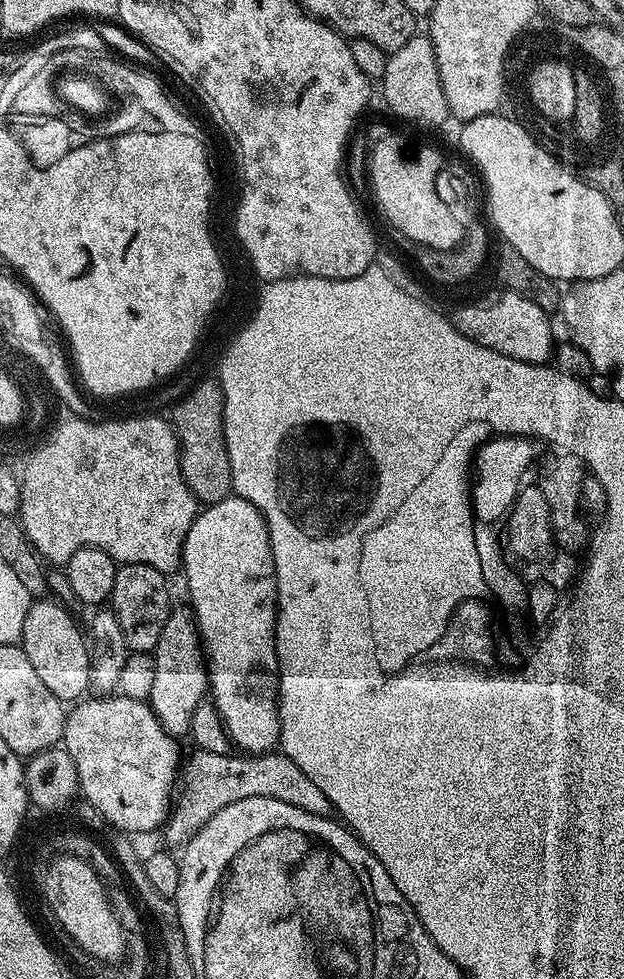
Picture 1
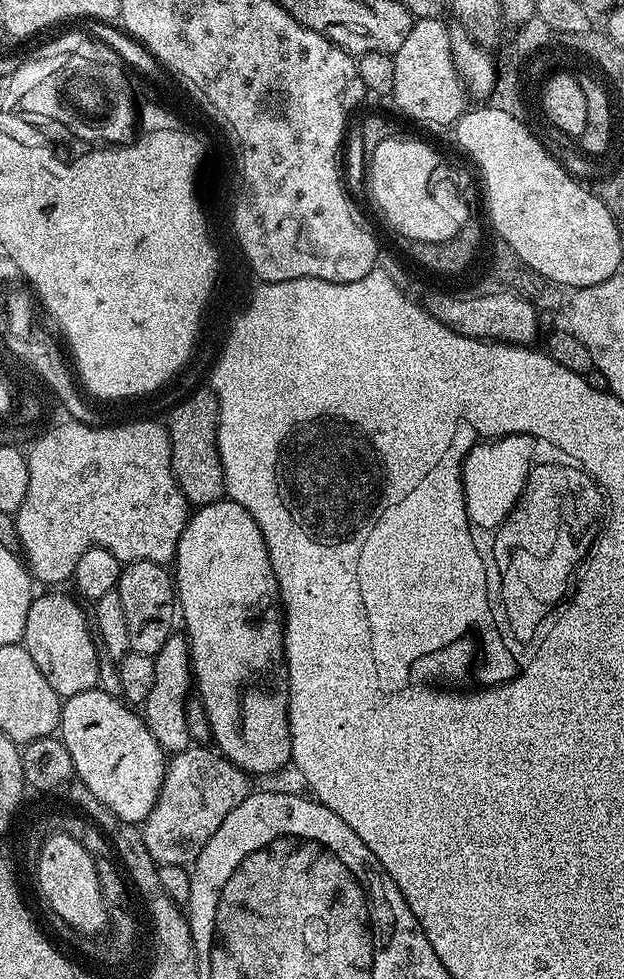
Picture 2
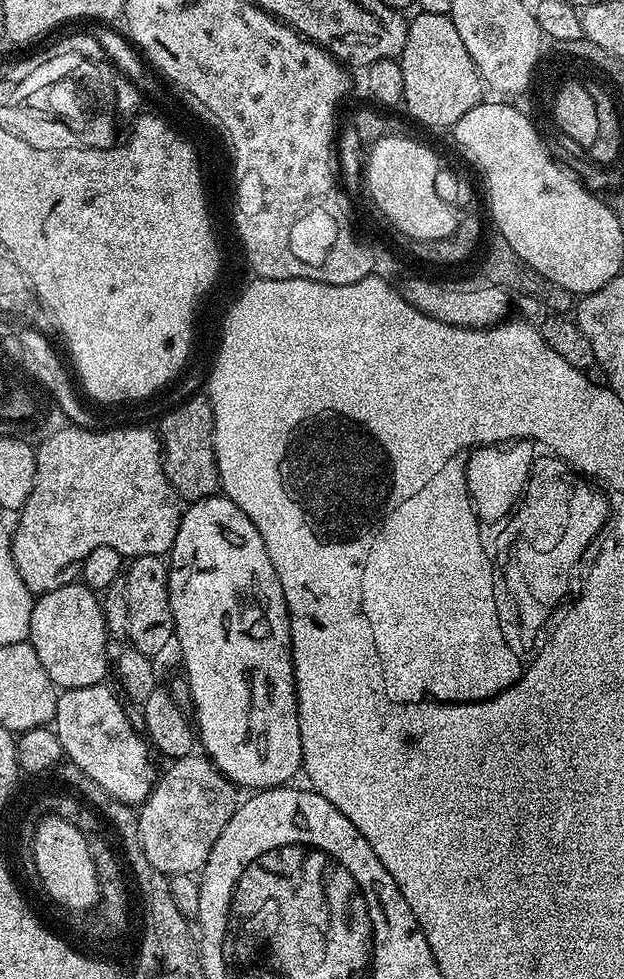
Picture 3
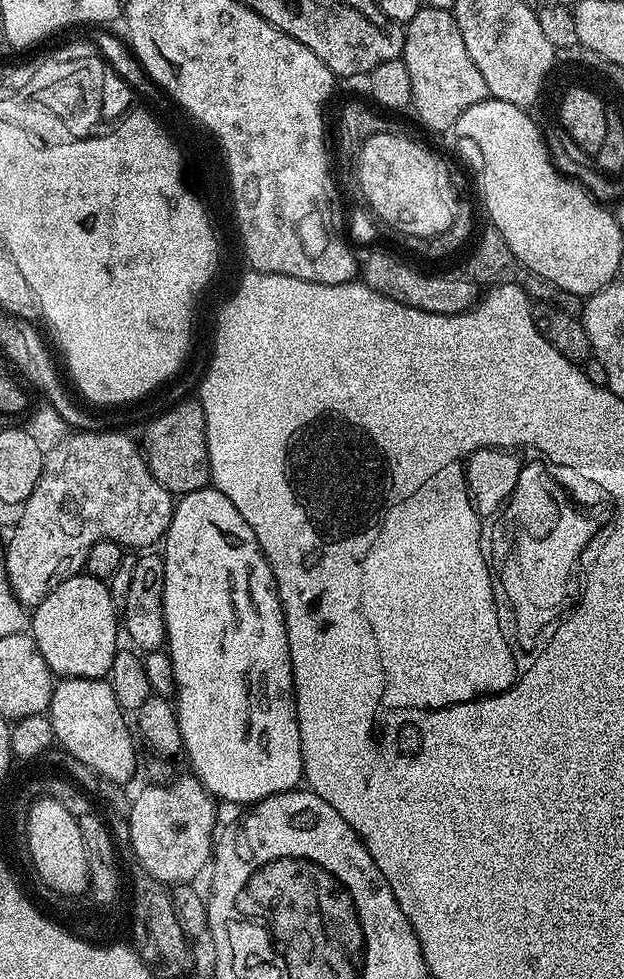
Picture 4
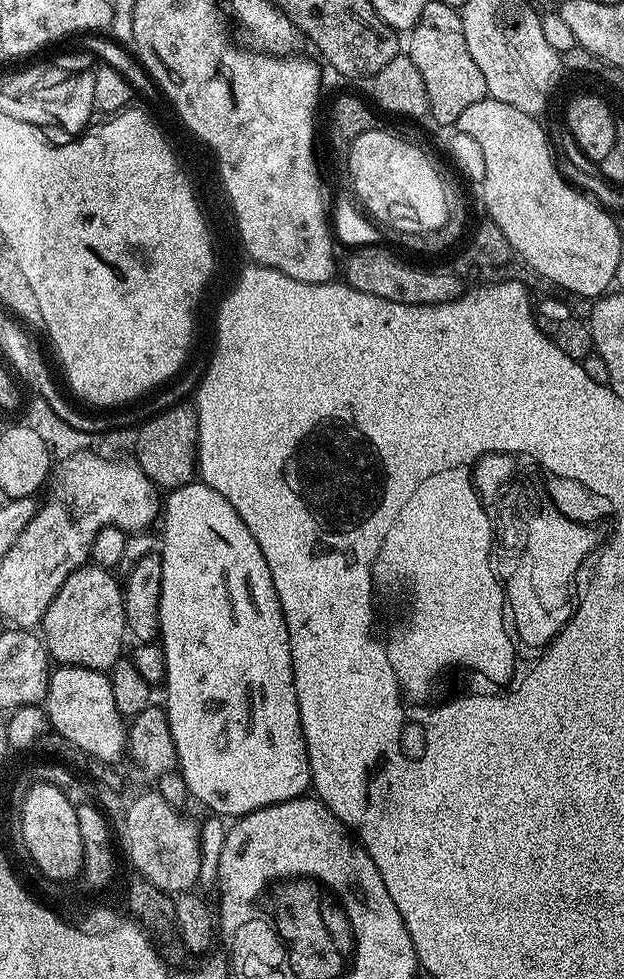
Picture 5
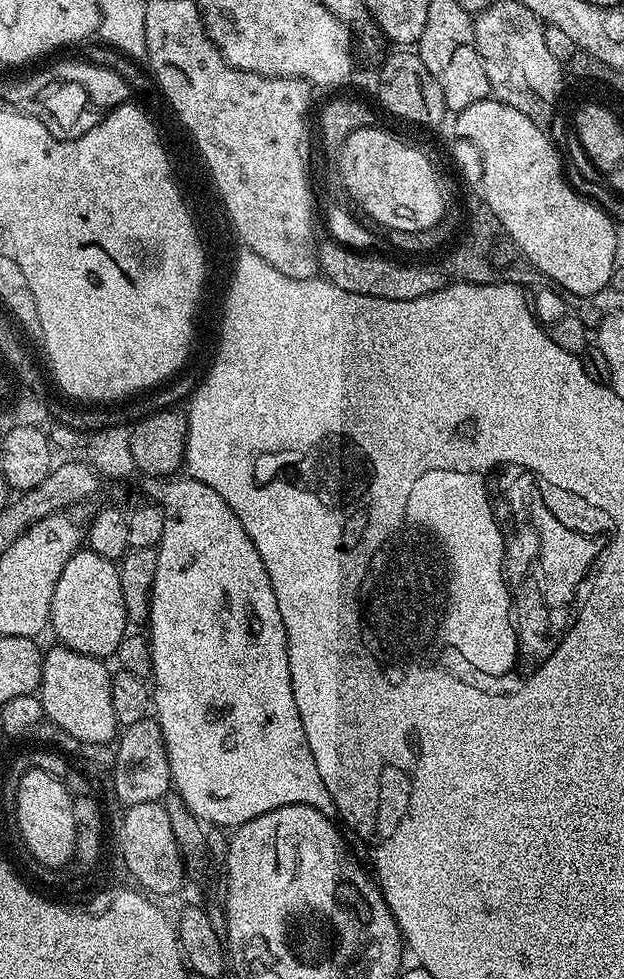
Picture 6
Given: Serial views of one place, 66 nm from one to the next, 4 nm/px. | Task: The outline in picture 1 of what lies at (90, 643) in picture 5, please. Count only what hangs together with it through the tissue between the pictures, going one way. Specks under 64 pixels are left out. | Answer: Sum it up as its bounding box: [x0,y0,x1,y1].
[19,598,90,702]

